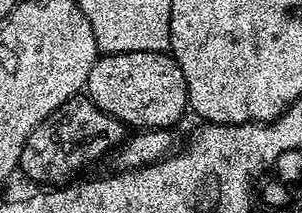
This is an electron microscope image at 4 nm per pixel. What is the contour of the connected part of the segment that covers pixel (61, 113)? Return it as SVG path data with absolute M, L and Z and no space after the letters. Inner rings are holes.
M87 96L66 100L55 108L31 132L26 140L19 163L19 173L24 173L32 182L64 184L75 179L79 170L95 164L99 158L115 151L125 141L126 127L114 116L102 112Z

